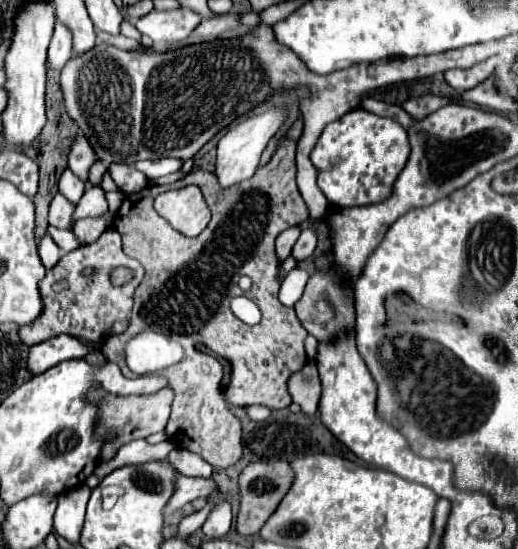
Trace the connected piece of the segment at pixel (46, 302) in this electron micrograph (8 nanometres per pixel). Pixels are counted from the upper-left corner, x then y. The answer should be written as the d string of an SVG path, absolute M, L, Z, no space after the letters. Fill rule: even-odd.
M107 228L99 240L87 246L79 246L73 252L67 252L61 256L61 260L45 274L45 278L39 282L39 294L43 298L43 310L37 316L35 322L19 328L19 338L23 344L33 346L47 338L53 338L57 334L69 334L79 340L85 340L85 344L93 346L101 342L105 332L111 328L113 322L125 320L131 314L133 308L133 292L143 280L143 266L125 256L121 246L121 236L115 228ZM93 266L99 270L93 276L83 276L83 268ZM115 268L131 268L133 278L123 286L111 284L111 270Z

